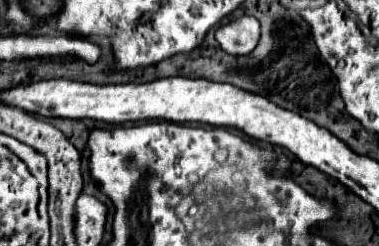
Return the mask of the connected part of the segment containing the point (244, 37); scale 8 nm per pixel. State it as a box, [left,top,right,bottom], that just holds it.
[216,16,260,56]

